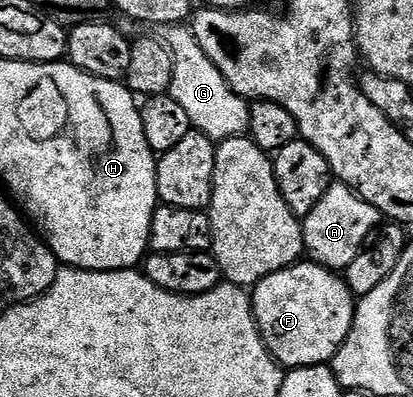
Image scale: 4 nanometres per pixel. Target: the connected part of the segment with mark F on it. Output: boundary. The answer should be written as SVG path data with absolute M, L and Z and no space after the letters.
M308 259L267 275L252 286L251 296L263 343L286 370L332 362L351 331L357 310L344 276Z

